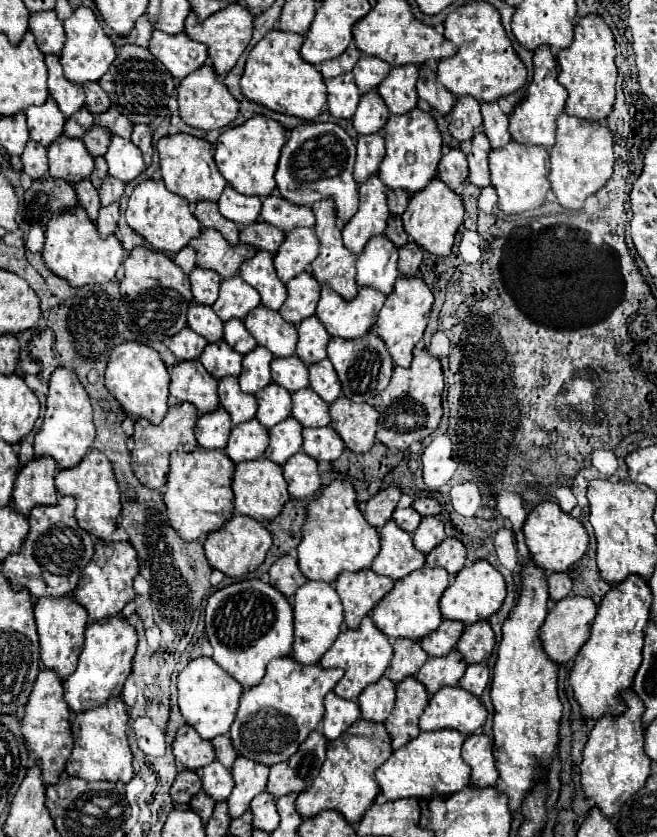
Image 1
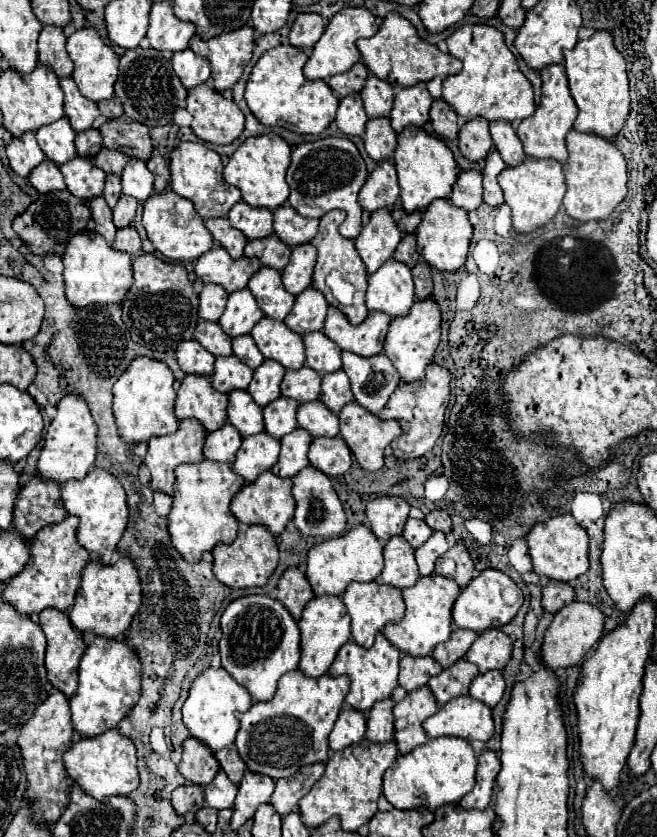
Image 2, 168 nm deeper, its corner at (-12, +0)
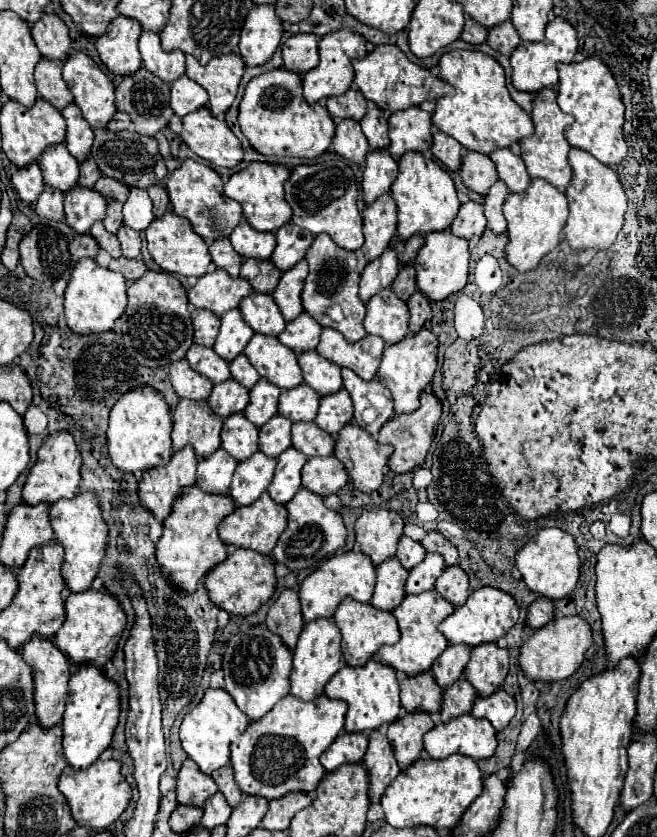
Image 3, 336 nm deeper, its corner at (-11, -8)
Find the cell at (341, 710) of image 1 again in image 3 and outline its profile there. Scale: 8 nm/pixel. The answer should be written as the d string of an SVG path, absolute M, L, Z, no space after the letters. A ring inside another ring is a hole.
M341 733L323 753L321 765L327 771L335 771L345 763L359 763L367 751L367 743L369 739L365 733Z

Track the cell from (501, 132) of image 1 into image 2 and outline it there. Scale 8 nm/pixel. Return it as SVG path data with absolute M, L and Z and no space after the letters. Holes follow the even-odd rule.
M506 121L490 123L490 135L494 141L494 149L500 153L500 157L508 167L516 167L526 159L522 143L510 123Z

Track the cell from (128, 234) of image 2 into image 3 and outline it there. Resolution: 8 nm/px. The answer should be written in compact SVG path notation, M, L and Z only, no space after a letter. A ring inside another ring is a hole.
M129 257L111 259L109 269L123 273L127 281L135 281L135 279L139 279L147 271L147 267L145 267L145 263L141 259L129 259Z

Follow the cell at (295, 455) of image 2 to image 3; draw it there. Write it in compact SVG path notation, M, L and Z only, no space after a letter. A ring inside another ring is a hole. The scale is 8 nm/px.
M289 447L285 453L277 459L277 469L273 475L273 481L269 485L269 495L277 503L287 503L301 487L301 467L305 465L307 457L297 451L295 447Z

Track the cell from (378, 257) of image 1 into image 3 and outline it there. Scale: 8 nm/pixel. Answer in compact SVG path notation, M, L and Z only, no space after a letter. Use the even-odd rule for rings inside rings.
M391 287L381 289L367 301L363 325L367 333L379 335L387 345L393 345L409 333L409 309Z

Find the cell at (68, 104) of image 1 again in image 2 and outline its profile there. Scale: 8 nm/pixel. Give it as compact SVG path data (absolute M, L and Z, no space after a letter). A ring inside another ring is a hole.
M62 79L60 87L64 91L64 115L68 117L72 129L76 133L92 129L94 119L100 115L98 107L92 101L82 97L82 93L78 91L72 79Z

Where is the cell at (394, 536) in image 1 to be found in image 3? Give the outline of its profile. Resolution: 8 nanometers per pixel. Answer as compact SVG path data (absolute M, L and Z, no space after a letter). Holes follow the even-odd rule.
M389 557L381 565L377 565L377 585L371 605L385 611L395 609L405 597L407 577L409 571L399 563L397 557Z

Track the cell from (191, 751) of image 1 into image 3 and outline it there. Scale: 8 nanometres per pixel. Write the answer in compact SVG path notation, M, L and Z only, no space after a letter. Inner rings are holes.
M185 759L177 773L177 801L183 805L203 805L207 797L211 797L217 791L215 781L201 773L201 769L195 765L195 761Z

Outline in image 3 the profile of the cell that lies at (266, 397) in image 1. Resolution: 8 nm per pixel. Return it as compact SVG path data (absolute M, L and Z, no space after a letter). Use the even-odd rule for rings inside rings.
M283 415L271 417L271 421L267 421L259 431L259 449L277 459L287 447L291 447L291 425L293 423Z

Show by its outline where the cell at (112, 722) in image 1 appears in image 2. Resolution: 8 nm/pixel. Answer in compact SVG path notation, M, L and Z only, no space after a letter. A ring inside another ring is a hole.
M110 729L94 739L80 739L64 753L64 767L74 783L90 797L104 801L112 795L128 795L138 787L136 747L130 739L122 737L118 729Z

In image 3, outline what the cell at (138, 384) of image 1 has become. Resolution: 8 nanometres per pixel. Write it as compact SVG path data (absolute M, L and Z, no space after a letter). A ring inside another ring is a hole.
M141 385L129 389L115 403L115 407L111 409L109 429L107 429L109 455L115 467L135 473L135 471L147 471L151 467L159 467L169 461L173 453L171 447L173 419L171 419L171 407L163 399L165 397L151 385Z

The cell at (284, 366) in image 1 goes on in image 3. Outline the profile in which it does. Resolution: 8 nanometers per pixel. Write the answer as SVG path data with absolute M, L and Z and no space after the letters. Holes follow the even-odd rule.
M305 383L293 389L285 389L281 391L281 397L279 397L279 415L291 419L293 423L313 421L317 415L319 397L321 395L315 393L315 389L311 389Z

